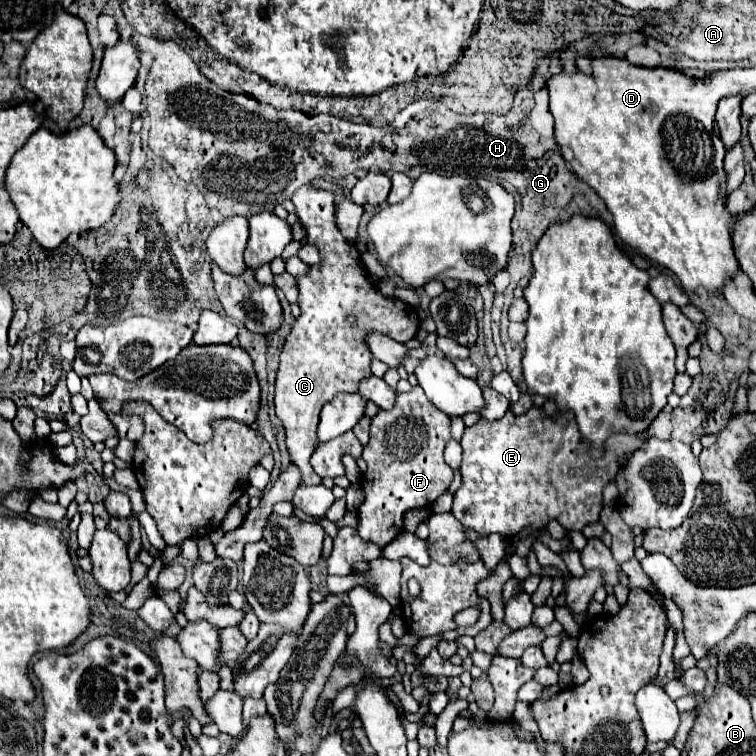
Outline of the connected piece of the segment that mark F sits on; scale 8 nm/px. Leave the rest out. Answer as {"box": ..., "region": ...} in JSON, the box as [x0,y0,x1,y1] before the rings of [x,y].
{"box":[358,387,454,547],"region":[[[414,387],[410,393],[398,393],[398,403],[390,411],[380,411],[372,417],[370,425],[370,441],[364,447],[362,459],[368,463],[368,471],[362,477],[362,489],[366,493],[366,501],[360,507],[360,527],[358,533],[362,539],[372,541],[380,547],[388,545],[400,531],[404,513],[410,509],[432,507],[432,503],[448,491],[454,471],[444,461],[444,447],[450,439],[450,417],[440,413],[420,387]]]}

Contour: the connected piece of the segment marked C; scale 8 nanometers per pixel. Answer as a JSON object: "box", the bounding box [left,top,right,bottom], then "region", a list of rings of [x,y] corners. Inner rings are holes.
{"box":[274,185,420,485],"region":[[[304,185],[296,191],[292,203],[296,205],[296,215],[306,229],[308,243],[320,249],[322,261],[318,265],[310,265],[306,275],[296,277],[298,305],[302,313],[280,353],[274,411],[286,429],[286,447],[292,463],[300,469],[302,485],[318,485],[320,477],[314,473],[310,457],[316,449],[320,409],[336,393],[358,391],[360,381],[372,375],[372,353],[364,341],[368,333],[376,331],[396,339],[398,343],[406,343],[418,333],[420,319],[412,305],[396,297],[384,297],[372,283],[360,251],[356,245],[348,243],[336,227],[334,193]],[[348,317],[354,317],[356,321],[350,323]]]}

